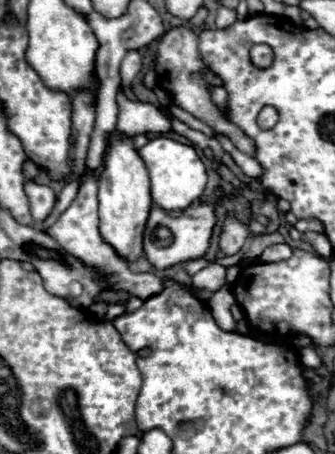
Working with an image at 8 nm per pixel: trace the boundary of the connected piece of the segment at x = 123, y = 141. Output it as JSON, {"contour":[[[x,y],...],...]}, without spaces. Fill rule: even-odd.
{"contour":[[[120,131],[108,133],[106,151],[104,151],[104,171],[98,177],[98,203],[100,203],[100,233],[126,257],[134,261],[142,255],[142,235],[152,207],[150,197],[150,179],[148,169],[134,149],[132,137],[122,135]]]}

